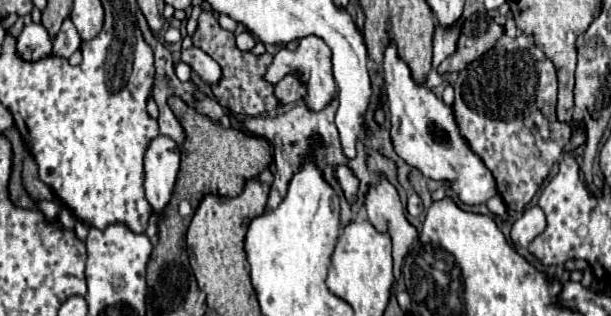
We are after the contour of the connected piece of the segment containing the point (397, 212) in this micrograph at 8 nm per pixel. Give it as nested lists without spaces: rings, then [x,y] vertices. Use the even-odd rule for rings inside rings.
[[[378,173],[376,179],[368,185],[364,195],[364,209],[368,221],[378,231],[388,231],[392,235],[393,273],[397,284],[401,276],[402,259],[410,243],[416,239],[416,229],[406,221],[396,187],[386,179],[384,173]]]

